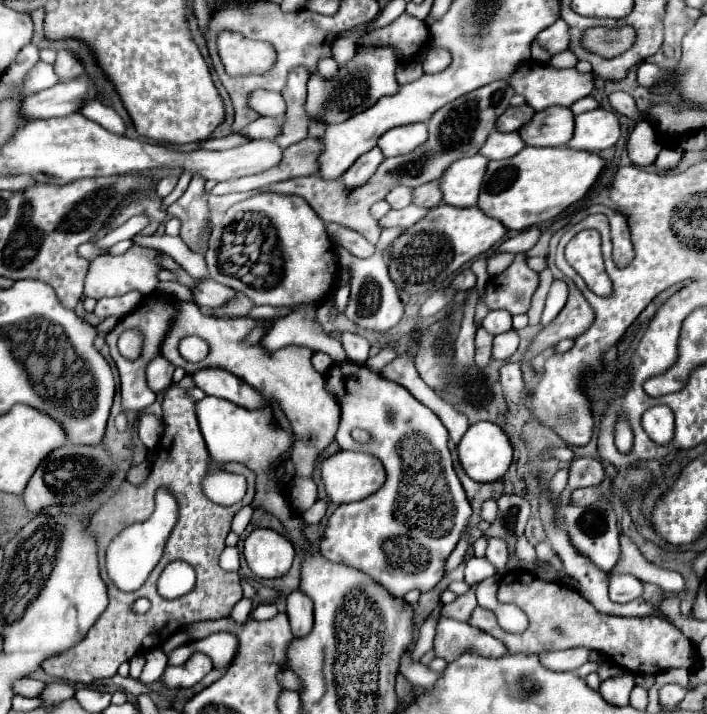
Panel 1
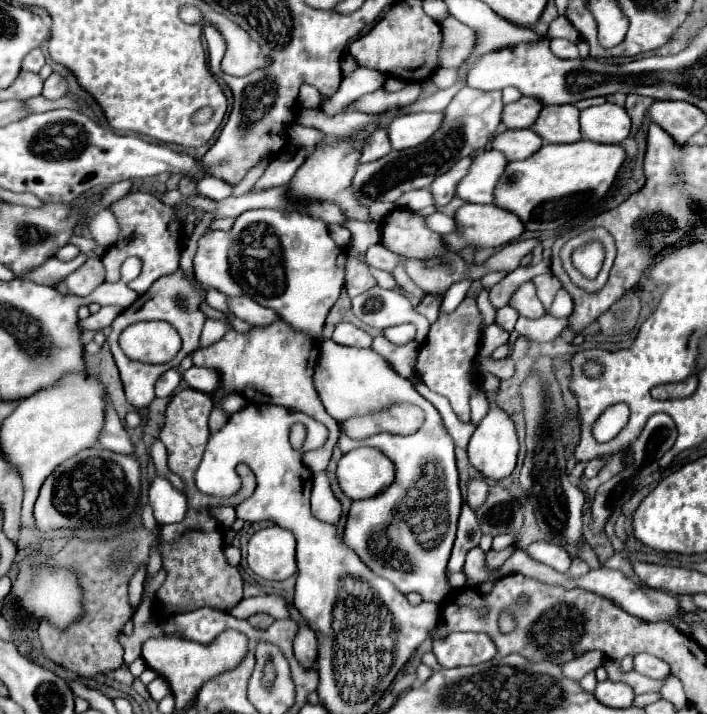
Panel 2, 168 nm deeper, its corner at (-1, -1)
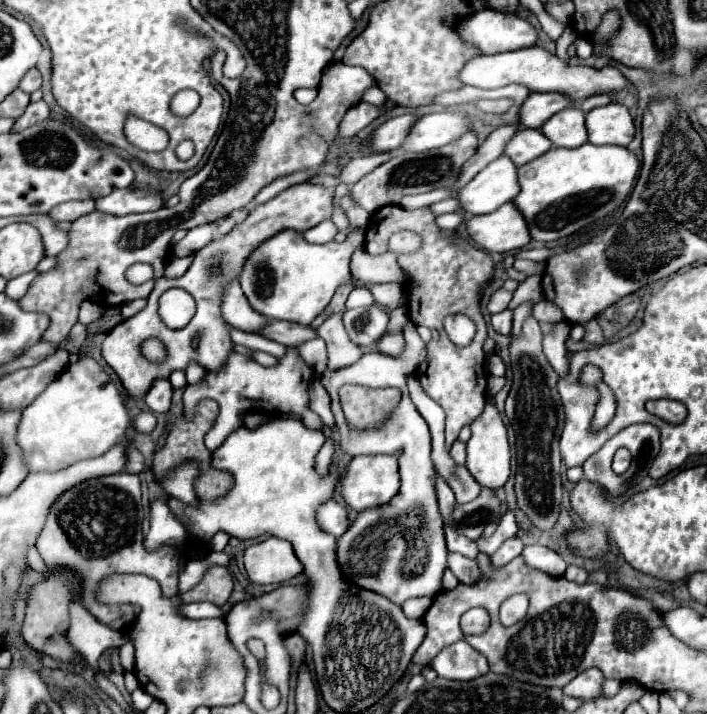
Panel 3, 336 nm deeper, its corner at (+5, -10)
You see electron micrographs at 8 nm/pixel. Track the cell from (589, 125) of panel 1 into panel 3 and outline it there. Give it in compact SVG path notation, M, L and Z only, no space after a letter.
M608 103L586 115L586 131L592 145L626 147L634 139L634 121L624 105Z

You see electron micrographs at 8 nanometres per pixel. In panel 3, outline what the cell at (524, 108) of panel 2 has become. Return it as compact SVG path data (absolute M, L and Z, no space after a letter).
M528 95L528 99L522 103L520 113L518 113L518 125L528 127L528 129L540 129L546 119L550 119L554 113L566 109L570 103L566 103L564 95Z

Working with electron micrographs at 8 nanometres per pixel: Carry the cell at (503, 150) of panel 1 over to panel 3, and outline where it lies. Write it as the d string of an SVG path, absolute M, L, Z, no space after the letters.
M520 129L504 147L504 155L512 159L516 167L532 161L552 149L552 143L538 129Z

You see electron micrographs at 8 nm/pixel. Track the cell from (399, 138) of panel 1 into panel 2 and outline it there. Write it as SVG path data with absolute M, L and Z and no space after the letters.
M418 112L418 114L398 116L388 126L392 148L404 150L426 142L440 128L442 120L444 120L444 112Z

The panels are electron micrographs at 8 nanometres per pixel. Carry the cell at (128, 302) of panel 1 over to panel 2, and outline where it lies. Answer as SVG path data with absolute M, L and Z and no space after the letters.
M102 306L96 314L90 314L86 320L80 320L80 322L78 322L78 328L80 328L82 332L108 328L110 322L114 322L114 318L116 318L120 312L122 312L120 306Z

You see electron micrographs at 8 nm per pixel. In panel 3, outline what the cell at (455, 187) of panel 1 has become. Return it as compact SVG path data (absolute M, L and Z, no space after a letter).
M500 155L500 159L488 163L468 185L460 189L458 201L464 211L484 215L512 201L518 191L516 167L506 155Z

